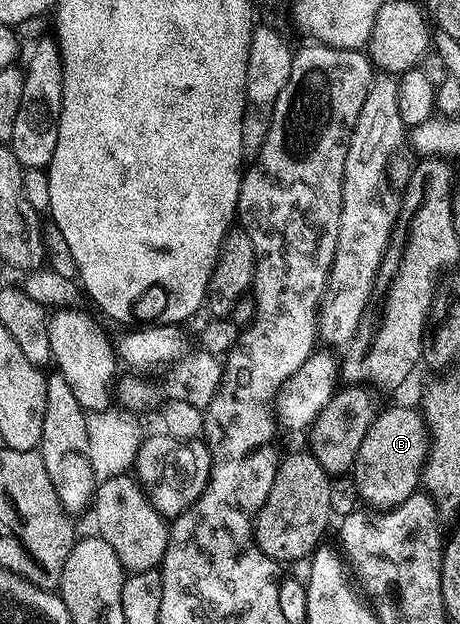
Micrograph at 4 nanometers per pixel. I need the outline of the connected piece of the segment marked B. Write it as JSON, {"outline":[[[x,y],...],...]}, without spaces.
{"outline":[[[395,405],[392,409],[380,408],[369,431],[365,431],[361,451],[357,451],[353,482],[358,500],[375,511],[395,509],[405,503],[405,499],[420,488],[428,448],[429,430],[418,408],[406,409],[403,405]]]}

